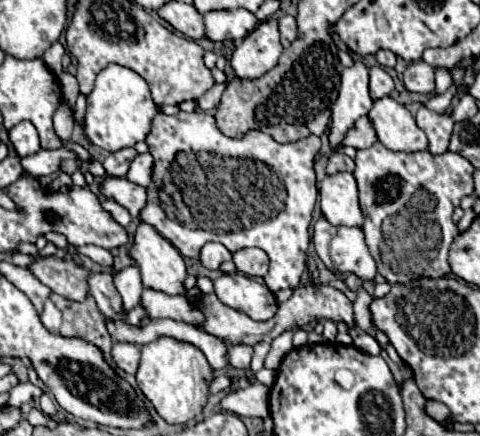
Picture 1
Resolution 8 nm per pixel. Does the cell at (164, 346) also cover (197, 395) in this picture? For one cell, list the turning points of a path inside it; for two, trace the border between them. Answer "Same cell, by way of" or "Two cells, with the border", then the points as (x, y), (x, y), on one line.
Same cell, by way of (173, 374), (187, 383), (192, 401), (197, 396)

